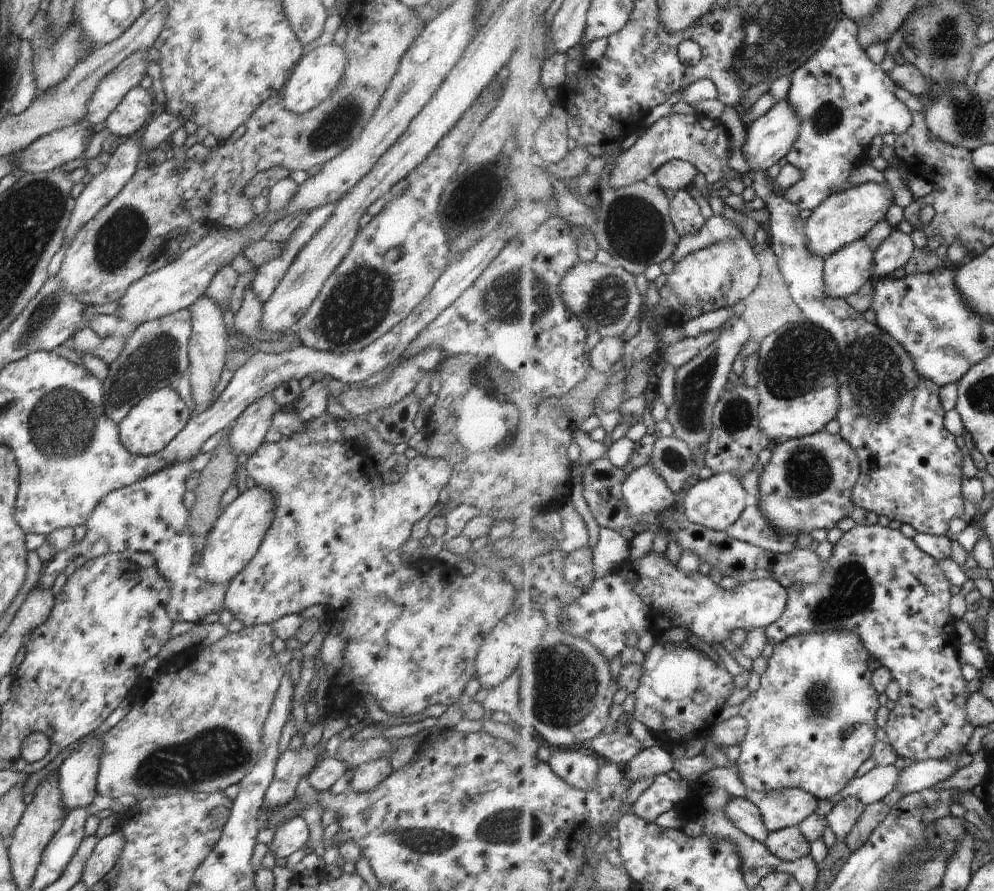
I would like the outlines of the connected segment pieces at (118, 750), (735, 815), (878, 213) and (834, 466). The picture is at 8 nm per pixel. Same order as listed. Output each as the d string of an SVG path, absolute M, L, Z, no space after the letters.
M248 625L235 633L228 633L220 640L205 647L193 647L186 649L180 656L172 661L161 664L157 674L145 680L135 693L131 695L131 710L114 727L103 736L103 752L100 757L99 771L96 783L98 795L120 798L124 794L132 794L134 798L145 799L153 795L175 795L181 791L196 791L197 793L212 794L216 791L224 791L232 784L239 782L254 768L256 761L263 749L262 735L265 720L268 718L271 704L278 690L285 667L283 667L276 653L272 650L272 642L276 640L273 628L270 625Z
M735 797L727 808L728 816L752 838L765 843L772 834L758 805L749 798Z
M888 181L867 182L845 191L838 191L816 209L807 222L810 248L819 257L829 258L872 232L882 220L887 220L894 203L894 190Z
M822 431L807 437L782 440L773 445L773 457L760 475L760 494L755 503L764 511L769 521L791 535L812 535L814 530L835 529L856 508L854 489L859 484L863 466L858 451L842 436Z

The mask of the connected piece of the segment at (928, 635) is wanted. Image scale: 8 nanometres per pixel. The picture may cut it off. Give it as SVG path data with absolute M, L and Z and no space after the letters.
M876 523L875 525L856 525L853 529L850 529L841 539L838 544L835 544L834 556L828 560L827 569L824 571L820 582L815 585L800 583L794 588L789 589L791 601L788 603L788 608L785 610L784 616L773 625L770 625L768 629L770 643L774 646L778 646L780 643L787 641L790 637L795 637L797 634L812 634L815 632L824 632L827 630L853 630L862 635L864 644L868 647L868 650L873 654L877 665L881 664L894 671L894 676L900 681L902 687L902 694L898 702L896 702L895 708L890 713L886 731L888 734L888 740L893 743L899 754L904 757L908 762L918 762L927 760L952 760L962 756L966 751L968 742L972 740L974 732L978 730L977 724L969 717L967 706L971 701L973 695L968 688L968 680L964 678L964 670L962 670L963 664L960 660L959 647L960 636L958 630L956 630L956 618L950 610L950 602L952 602L952 582L950 578L946 576L944 568L938 565L938 559L934 558L930 554L927 554L914 542L912 538L904 535L896 524L891 526L882 526L882 524Z

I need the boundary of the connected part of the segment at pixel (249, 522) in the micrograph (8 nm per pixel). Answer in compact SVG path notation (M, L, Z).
M262 485L247 488L230 503L216 519L207 545L198 558L200 576L204 581L216 584L229 584L228 580L234 578L256 556L260 544L266 536L275 517L275 502L273 494L269 493Z

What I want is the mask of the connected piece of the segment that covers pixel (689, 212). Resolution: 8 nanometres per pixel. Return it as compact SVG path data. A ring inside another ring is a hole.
M689 189L678 191L672 199L671 215L682 238L695 235L696 231L707 223L700 204L690 194Z

